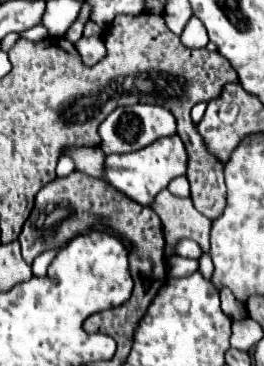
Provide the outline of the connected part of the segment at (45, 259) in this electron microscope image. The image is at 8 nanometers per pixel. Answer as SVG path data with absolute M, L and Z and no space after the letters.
M50 250L50 252L40 254L40 256L34 260L34 264L32 264L34 276L44 276L44 274L46 274L46 268L48 268L50 262L56 258L56 254L58 254L58 250Z

